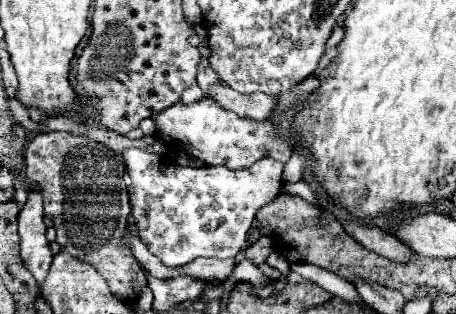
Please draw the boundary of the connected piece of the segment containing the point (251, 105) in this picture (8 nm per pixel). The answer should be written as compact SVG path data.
M214 85L210 87L210 97L220 103L224 109L234 111L238 117L244 119L254 119L254 121L270 121L278 101L272 99L266 93L252 93L252 95L242 95L228 85Z

